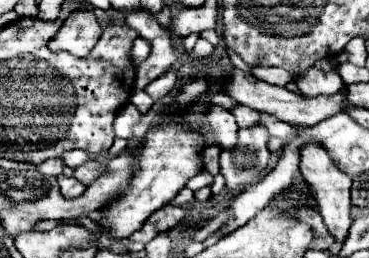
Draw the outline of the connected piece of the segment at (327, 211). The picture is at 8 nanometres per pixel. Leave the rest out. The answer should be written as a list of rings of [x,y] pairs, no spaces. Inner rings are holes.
[[[306,145],[302,149],[302,175],[306,179],[306,183],[310,185],[310,189],[314,191],[314,199],[316,199],[316,205],[324,217],[324,223],[328,227],[328,231],[332,233],[332,237],[336,241],[344,241],[346,235],[348,235],[348,229],[352,225],[352,217],[350,217],[350,187],[352,187],[352,179],[338,171],[334,161],[330,159],[330,155],[320,147],[320,145]]]

